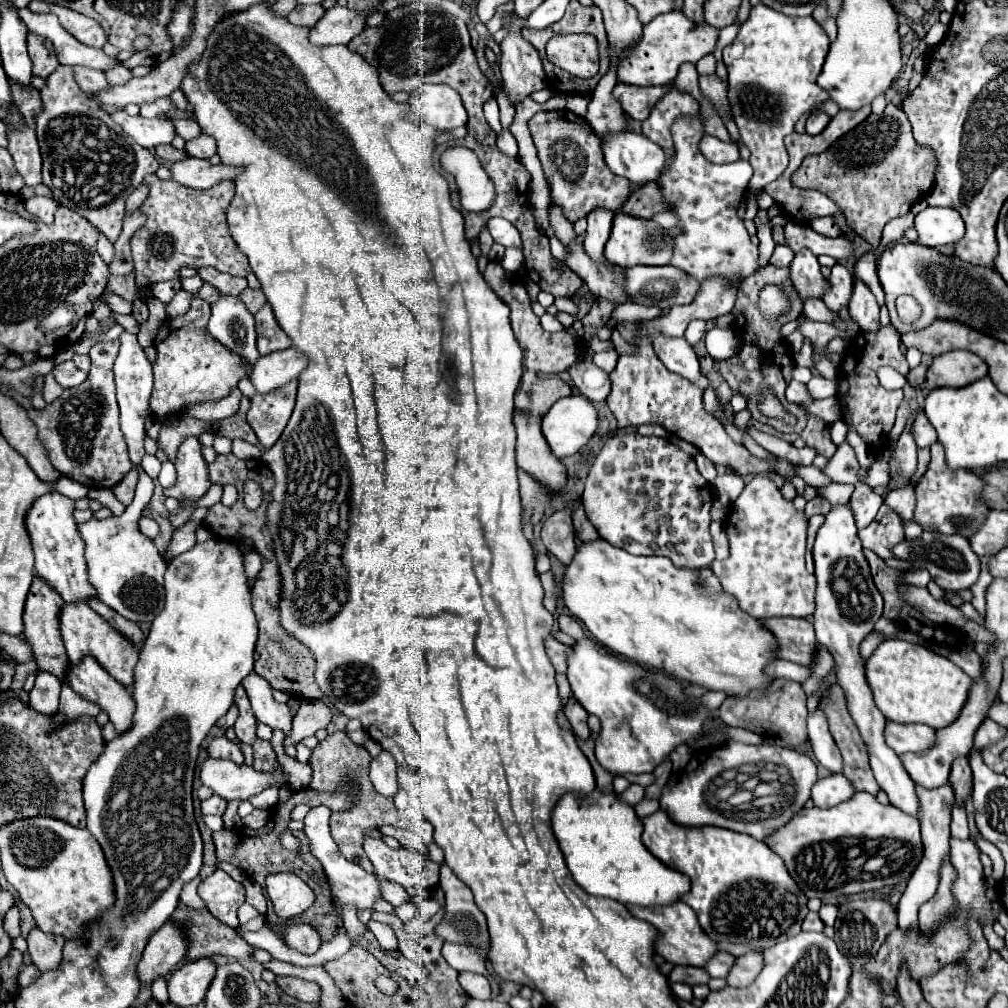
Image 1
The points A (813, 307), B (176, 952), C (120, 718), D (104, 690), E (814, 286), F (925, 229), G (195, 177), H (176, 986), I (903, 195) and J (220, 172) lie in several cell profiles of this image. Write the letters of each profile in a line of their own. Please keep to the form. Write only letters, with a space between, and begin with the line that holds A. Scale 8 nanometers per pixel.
A
B
C D
E
F
G J
H
I

